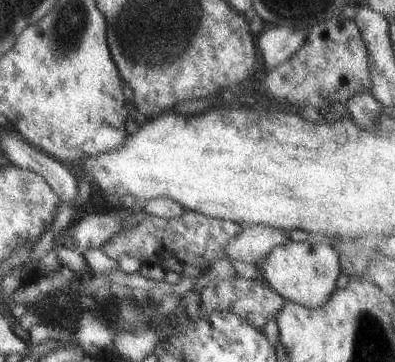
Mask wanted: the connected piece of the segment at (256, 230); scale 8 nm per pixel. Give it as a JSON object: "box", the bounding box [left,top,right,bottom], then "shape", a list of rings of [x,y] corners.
{"box":[223,225,290,267],"shape":[[[241,225],[241,232],[223,246],[225,259],[260,267],[273,248],[288,241],[290,238],[282,229],[266,225]]]}

